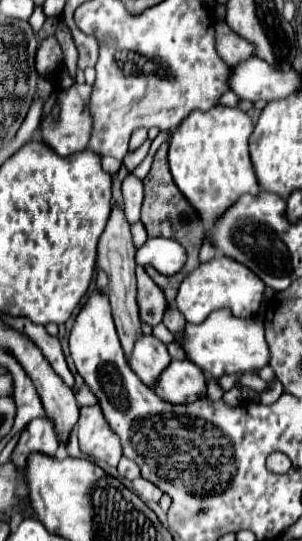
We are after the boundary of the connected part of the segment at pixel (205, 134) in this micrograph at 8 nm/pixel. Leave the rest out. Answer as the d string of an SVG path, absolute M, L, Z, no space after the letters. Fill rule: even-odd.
M215 106L207 112L193 110L169 140L169 170L183 192L183 196L193 204L205 222L205 232L213 226L213 220L231 206L241 194L259 194L257 178L249 160L247 140L253 132L251 118L239 108Z

